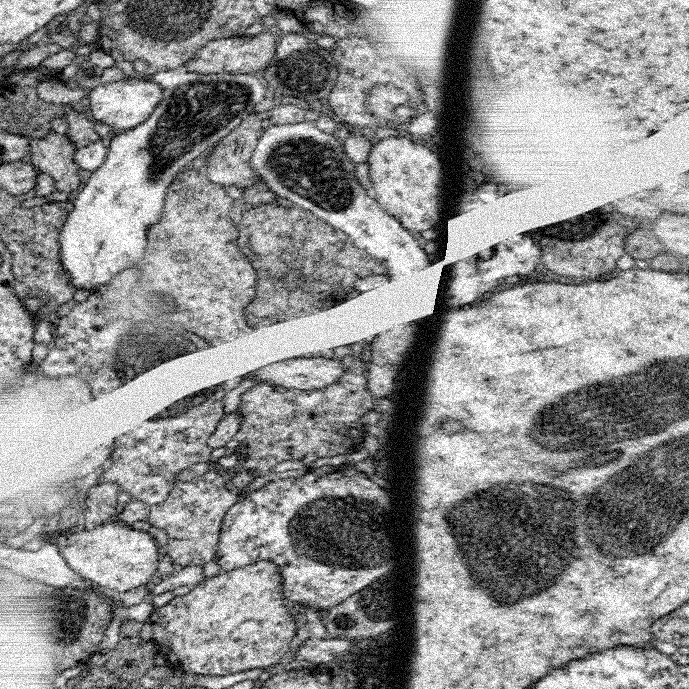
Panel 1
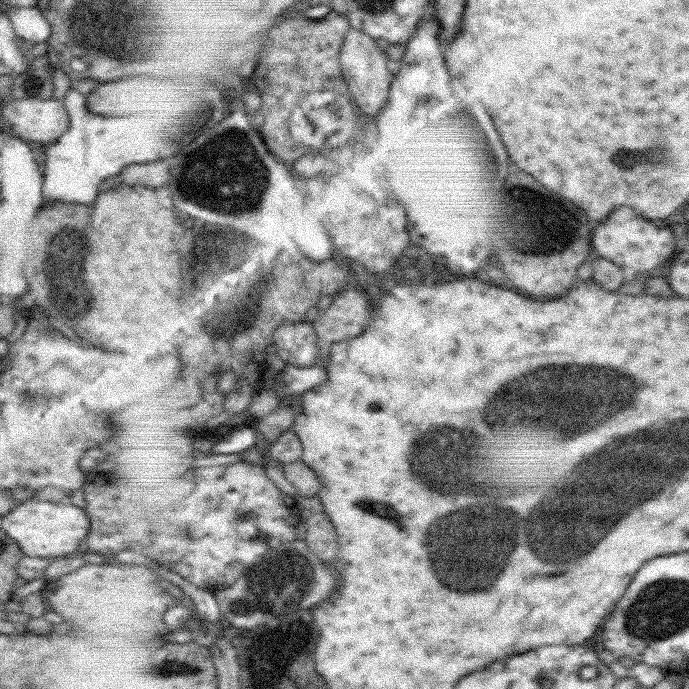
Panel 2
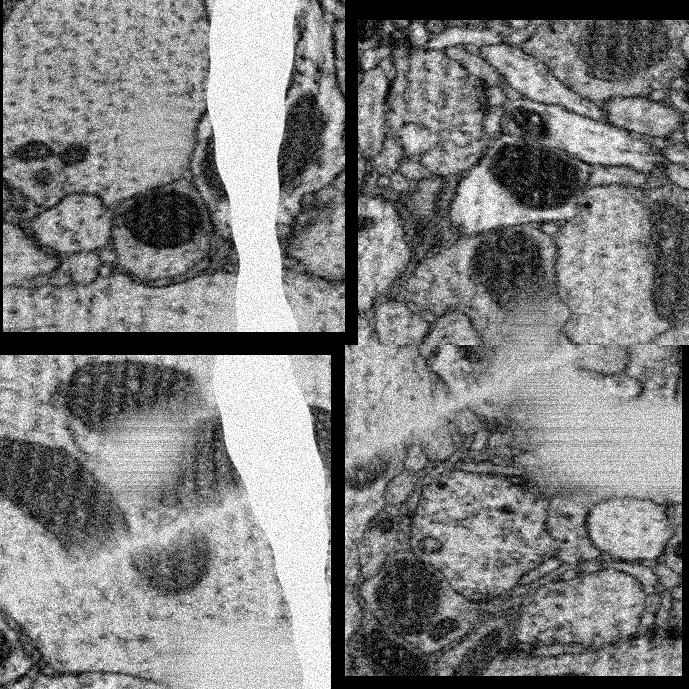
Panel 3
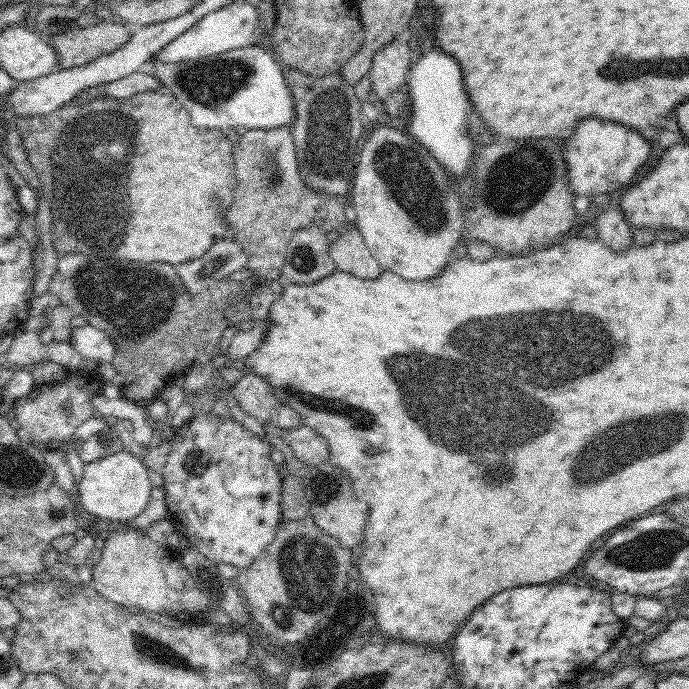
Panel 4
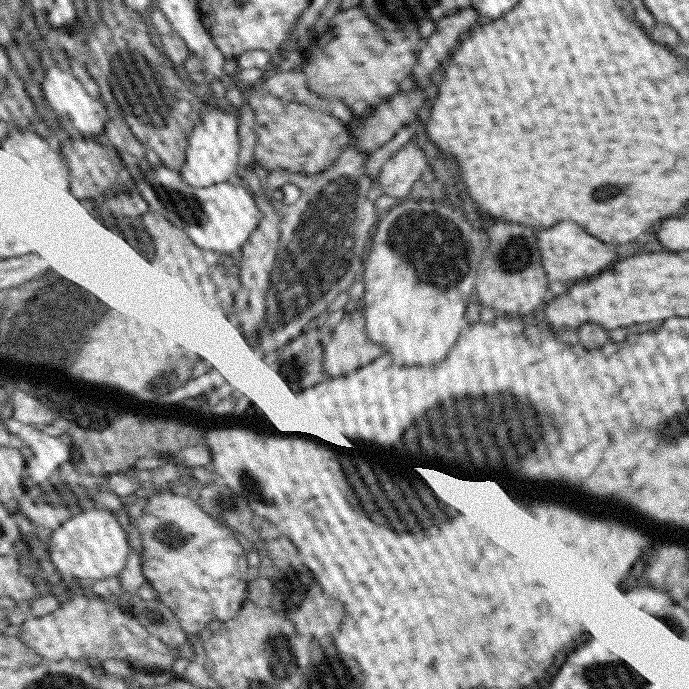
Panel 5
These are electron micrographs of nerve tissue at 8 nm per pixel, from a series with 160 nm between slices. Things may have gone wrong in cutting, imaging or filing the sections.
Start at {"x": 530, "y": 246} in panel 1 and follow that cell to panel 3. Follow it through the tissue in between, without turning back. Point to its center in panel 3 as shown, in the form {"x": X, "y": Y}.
{"x": 300, "y": 147}

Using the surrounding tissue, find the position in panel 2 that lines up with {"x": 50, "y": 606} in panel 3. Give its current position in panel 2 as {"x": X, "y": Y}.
{"x": 573, "y": 583}

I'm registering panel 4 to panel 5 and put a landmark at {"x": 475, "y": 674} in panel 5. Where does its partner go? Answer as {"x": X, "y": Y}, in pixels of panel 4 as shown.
{"x": 499, "y": 576}

